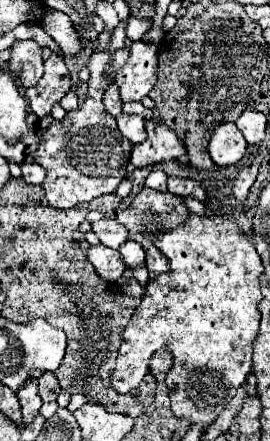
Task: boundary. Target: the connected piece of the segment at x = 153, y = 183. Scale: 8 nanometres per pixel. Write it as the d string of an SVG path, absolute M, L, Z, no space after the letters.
M151 171L149 177L145 179L145 187L151 187L151 189L155 189L155 191L165 193L165 191L167 191L165 181L167 181L167 175L165 175L163 171Z

